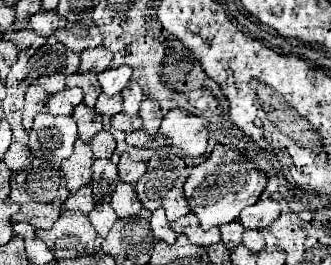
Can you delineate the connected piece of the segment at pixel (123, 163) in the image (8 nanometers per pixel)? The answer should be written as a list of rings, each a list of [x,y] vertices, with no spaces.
[[[127,154],[121,156],[117,168],[119,168],[119,178],[127,184],[135,184],[145,174],[145,162],[135,162]]]

